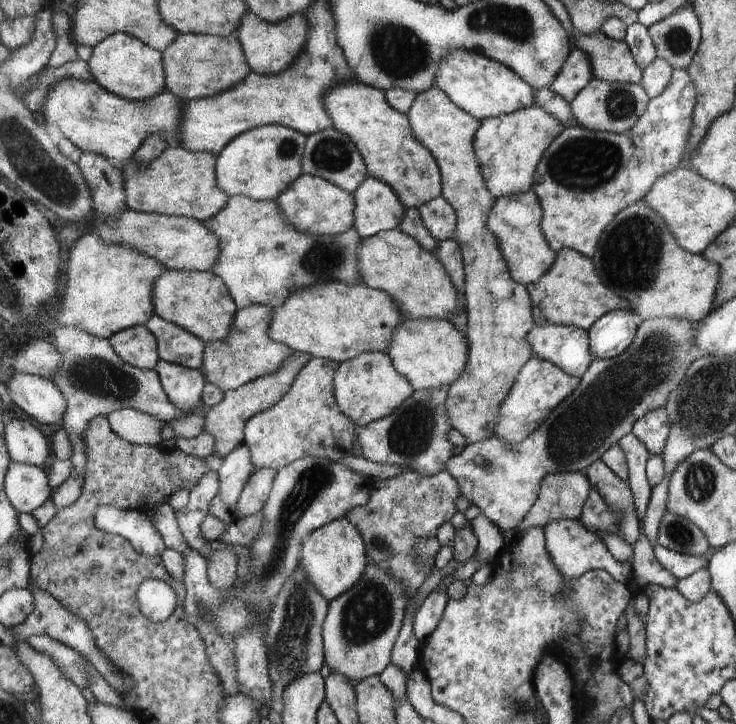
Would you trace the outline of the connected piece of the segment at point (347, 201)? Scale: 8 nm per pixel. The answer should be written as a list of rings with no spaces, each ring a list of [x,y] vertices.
[[[300,174],[291,186],[275,200],[284,218],[300,232],[314,236],[342,236],[355,226],[355,196],[319,176]]]

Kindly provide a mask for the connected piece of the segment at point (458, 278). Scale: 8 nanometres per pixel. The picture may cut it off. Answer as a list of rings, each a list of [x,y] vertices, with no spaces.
[[[454,238],[438,242],[435,255],[442,261],[444,268],[447,269],[448,276],[454,281],[464,301],[466,262],[463,260],[462,246],[459,244],[459,241]]]

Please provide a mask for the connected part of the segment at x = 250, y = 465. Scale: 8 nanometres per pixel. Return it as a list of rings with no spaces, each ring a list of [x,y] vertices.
[[[244,443],[227,455],[222,466],[218,468],[220,490],[210,502],[210,515],[226,525],[238,519],[239,496],[250,482],[256,468],[251,458],[251,449]]]

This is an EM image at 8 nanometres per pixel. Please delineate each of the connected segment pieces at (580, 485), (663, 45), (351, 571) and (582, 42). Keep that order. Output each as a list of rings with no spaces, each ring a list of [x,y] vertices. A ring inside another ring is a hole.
[[[582,472],[551,474],[543,480],[538,502],[522,522],[523,530],[536,527],[545,529],[557,520],[582,518],[583,507],[592,488]]]
[[[691,2],[684,10],[674,12],[647,29],[658,57],[667,60],[674,69],[687,69],[692,64],[701,42],[701,30]]]
[[[339,518],[312,531],[303,540],[300,555],[300,562],[303,563],[299,566],[302,566],[304,572],[308,572],[312,584],[316,584],[316,588],[330,602],[346,594],[363,579],[368,561],[366,542],[359,528],[352,521]]]
[[[573,28],[568,36],[572,36],[574,48],[587,53],[597,79],[634,84],[643,79],[643,69],[639,67],[630,45],[626,42],[612,39],[600,29],[590,34],[580,34]]]

